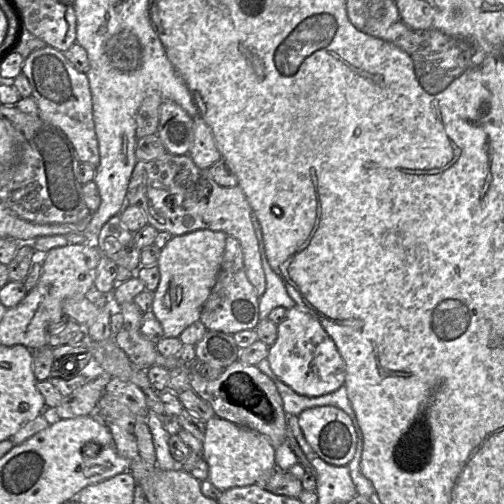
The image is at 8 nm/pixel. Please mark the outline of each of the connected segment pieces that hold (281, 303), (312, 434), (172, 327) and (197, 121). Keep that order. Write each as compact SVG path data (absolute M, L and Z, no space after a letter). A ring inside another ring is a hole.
M253 211L251 214L251 222L257 237L261 263L265 273L266 288L263 295L259 297L259 319L265 320L274 308L284 307L290 309L294 307L296 303L289 296L281 278L274 272L268 263L261 225Z
M335 406L302 411L298 424L317 456L333 466L346 466L354 457L357 435L350 417Z
M200 229L172 237L161 249L157 267L160 281L154 291L151 311L161 323L165 338L179 337L191 324L200 320L202 308L214 287L224 255L227 234L222 231Z
M200 116L194 117L194 139L188 155L200 169L209 169L222 158L210 127Z

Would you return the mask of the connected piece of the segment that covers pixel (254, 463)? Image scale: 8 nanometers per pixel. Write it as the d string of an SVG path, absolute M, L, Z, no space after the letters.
M217 416L209 419L205 427L203 459L209 467L208 481L221 492L254 485L261 475L276 465L275 448L266 435Z

